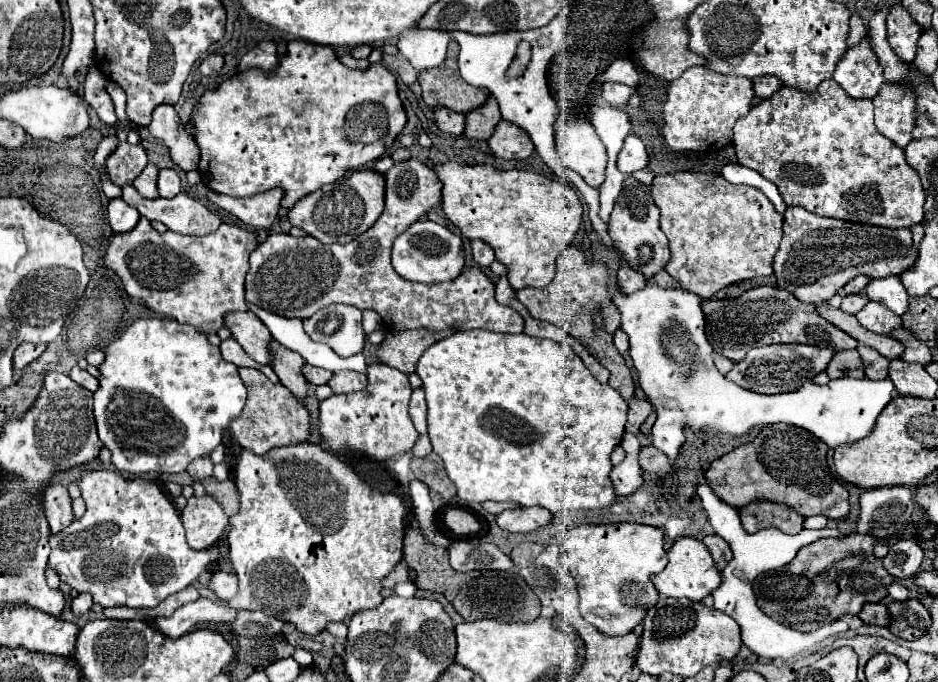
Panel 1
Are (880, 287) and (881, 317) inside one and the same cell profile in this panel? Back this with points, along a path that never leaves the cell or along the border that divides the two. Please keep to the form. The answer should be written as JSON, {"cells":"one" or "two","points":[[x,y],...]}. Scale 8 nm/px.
{"cells":"two","points":[[870,301],[880,302],[881,304],[884,304],[884,307],[889,308],[889,310],[891,310],[892,313],[895,313],[898,317],[901,317]]}

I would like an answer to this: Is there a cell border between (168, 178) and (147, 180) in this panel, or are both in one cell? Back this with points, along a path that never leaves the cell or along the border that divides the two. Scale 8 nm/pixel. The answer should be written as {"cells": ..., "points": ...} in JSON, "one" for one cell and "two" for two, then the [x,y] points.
{"cells":"two","points":[[159,170],[157,188],[160,197]]}

